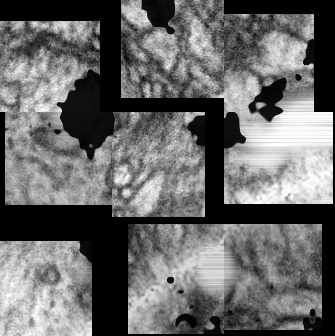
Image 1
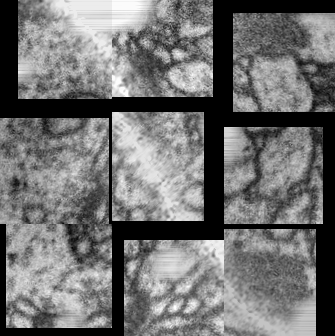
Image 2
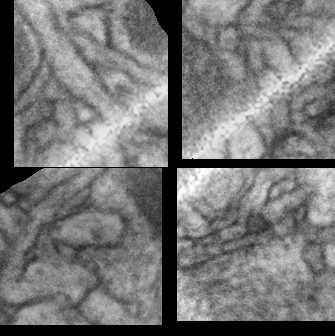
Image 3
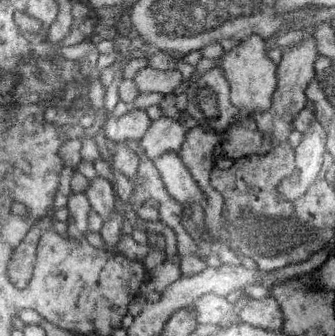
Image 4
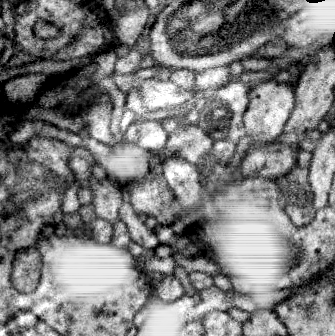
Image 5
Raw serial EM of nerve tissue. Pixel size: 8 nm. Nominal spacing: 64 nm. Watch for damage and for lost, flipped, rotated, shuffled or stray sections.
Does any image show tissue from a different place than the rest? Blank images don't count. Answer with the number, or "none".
none

